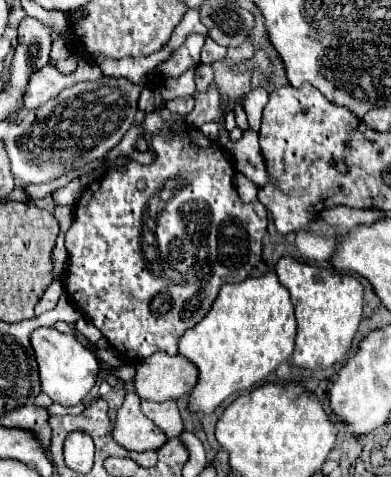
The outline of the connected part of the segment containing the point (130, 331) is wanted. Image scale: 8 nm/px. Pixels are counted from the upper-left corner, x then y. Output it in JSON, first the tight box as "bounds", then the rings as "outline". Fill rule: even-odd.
{"bounds":[65,129,267,361],"outline":[[[169,129],[153,135],[153,153],[155,159],[149,165],[139,165],[137,161],[129,161],[127,169],[123,171],[109,171],[101,177],[97,177],[93,183],[87,185],[87,189],[83,191],[77,207],[75,207],[75,219],[71,229],[65,235],[65,245],[69,251],[69,263],[67,263],[67,271],[65,271],[65,283],[67,283],[67,291],[71,295],[71,299],[77,303],[77,307],[81,309],[81,313],[91,319],[91,323],[103,333],[103,337],[109,341],[109,345],[113,349],[117,349],[117,353],[123,353],[125,361],[139,361],[141,357],[149,357],[153,355],[157,349],[173,355],[177,353],[177,341],[179,337],[191,329],[193,325],[197,325],[207,311],[211,309],[219,287],[227,281],[243,281],[251,275],[251,271],[255,269],[255,265],[259,263],[259,253],[261,253],[261,239],[265,235],[267,229],[267,209],[261,203],[243,203],[233,187],[233,163],[231,159],[225,155],[225,151],[215,145],[215,141],[207,139],[205,135],[197,133],[197,131],[189,131],[185,129],[179,135],[171,135]],[[145,179],[145,189],[139,191],[137,189],[137,181]]]}

